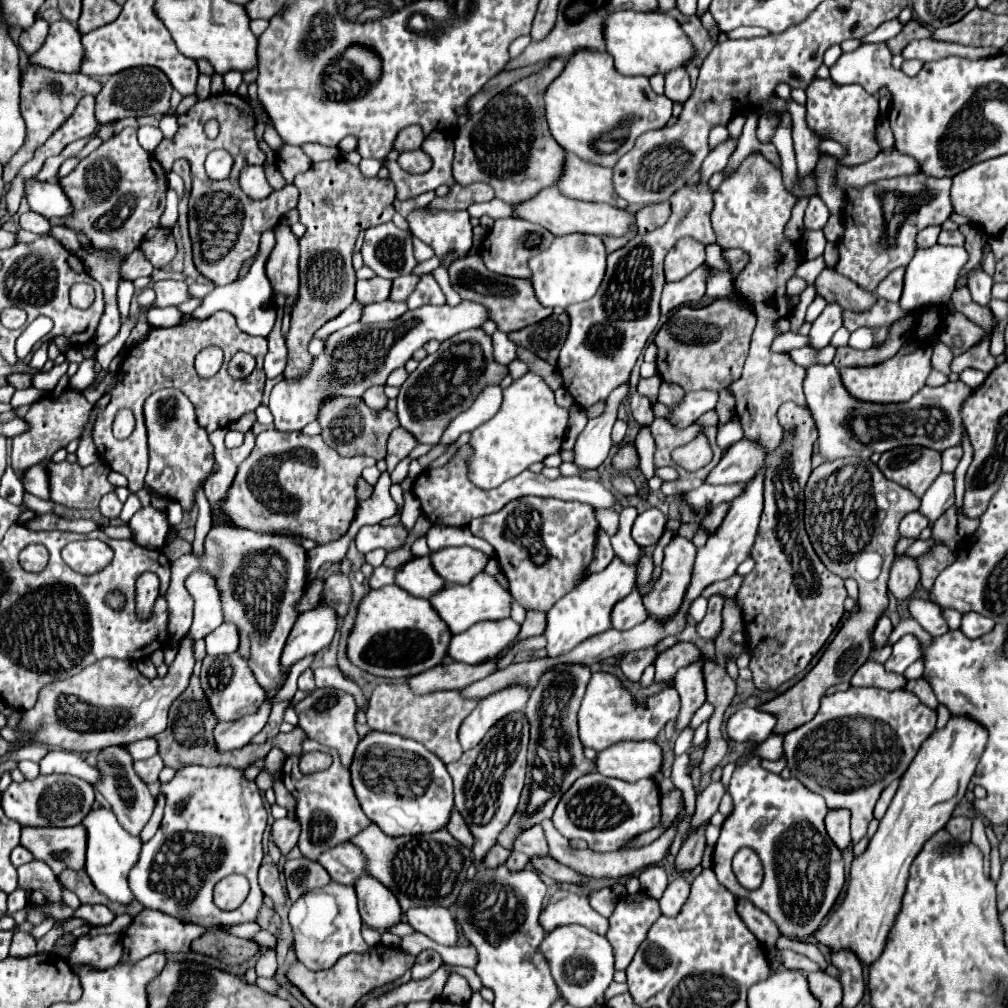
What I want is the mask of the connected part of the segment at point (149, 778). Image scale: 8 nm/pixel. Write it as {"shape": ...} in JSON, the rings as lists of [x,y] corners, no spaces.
{"shape":[[[158,754],[152,756],[152,758],[146,758],[146,760],[134,762],[134,770],[136,770],[136,774],[138,774],[144,782],[156,782],[162,768],[164,768],[164,762],[162,762],[162,758],[160,758]]]}

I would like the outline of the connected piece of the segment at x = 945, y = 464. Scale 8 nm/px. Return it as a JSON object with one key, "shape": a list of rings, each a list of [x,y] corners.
{"shape":[[[962,446],[948,448],[948,452],[942,452],[942,472],[954,472],[960,458],[962,458]]]}

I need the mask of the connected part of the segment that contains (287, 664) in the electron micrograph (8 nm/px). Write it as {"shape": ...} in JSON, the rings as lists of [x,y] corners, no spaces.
{"shape":[[[314,608],[300,614],[280,656],[284,676],[290,674],[290,668],[298,660],[316,654],[318,650],[328,646],[332,636],[336,634],[336,628],[338,620],[332,616],[332,608]]]}

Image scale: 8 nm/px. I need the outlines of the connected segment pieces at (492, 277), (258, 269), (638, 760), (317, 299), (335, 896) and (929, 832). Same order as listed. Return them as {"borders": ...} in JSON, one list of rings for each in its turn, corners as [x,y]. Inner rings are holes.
{"borders":[[[[478,254],[468,256],[468,258],[458,258],[456,262],[452,262],[448,266],[448,274],[450,274],[452,288],[460,294],[460,298],[470,300],[470,302],[478,302],[484,308],[488,308],[488,320],[496,322],[498,330],[502,330],[502,332],[520,330],[520,328],[536,324],[536,322],[544,320],[548,314],[552,314],[550,308],[544,308],[536,300],[530,280],[496,276],[494,272],[488,272],[488,268],[484,268],[484,262],[480,260]]],[[[275,227],[271,230],[267,230],[262,234],[260,238],[260,250],[256,252],[254,256],[254,262],[248,270],[248,274],[228,286],[222,286],[222,288],[214,288],[210,294],[204,296],[202,304],[192,312],[192,314],[184,314],[184,318],[210,318],[216,310],[228,310],[230,314],[236,316],[236,322],[238,322],[238,328],[250,336],[262,336],[262,338],[268,338],[274,324],[276,324],[276,310],[274,310],[274,302],[272,302],[272,296],[274,296],[274,290],[270,286],[270,280],[266,276],[266,260],[270,256],[270,252],[274,250],[274,244],[276,244],[276,238],[274,234]]],[[[618,742],[598,752],[594,764],[606,778],[636,782],[660,770],[662,750],[654,742]]],[[[332,158],[326,162],[312,164],[312,168],[308,172],[296,176],[292,184],[300,190],[298,212],[300,212],[300,222],[306,226],[306,234],[300,238],[300,292],[298,292],[298,300],[292,304],[290,330],[284,336],[286,346],[288,346],[288,364],[284,370],[284,378],[302,376],[308,370],[310,354],[304,350],[306,350],[306,344],[310,342],[312,334],[318,328],[322,328],[328,320],[342,314],[352,304],[354,294],[356,294],[354,292],[356,272],[352,268],[352,252],[354,252],[358,232],[384,224],[384,222],[390,222],[394,216],[392,202],[396,198],[396,190],[392,188],[390,180],[366,178],[360,174],[358,166],[350,164],[344,158]]],[[[331,881],[324,888],[310,890],[302,894],[288,912],[288,922],[292,926],[292,948],[308,970],[332,968],[340,956],[350,952],[364,952],[370,946],[360,936],[360,912],[356,906],[356,892],[352,886],[344,886]]],[[[954,716],[946,728],[932,732],[920,746],[868,848],[852,860],[845,898],[830,920],[814,934],[830,952],[850,950],[866,966],[882,956],[888,932],[902,906],[908,868],[924,842],[946,826],[956,804],[964,798],[986,740],[988,736],[980,724]]]]}

